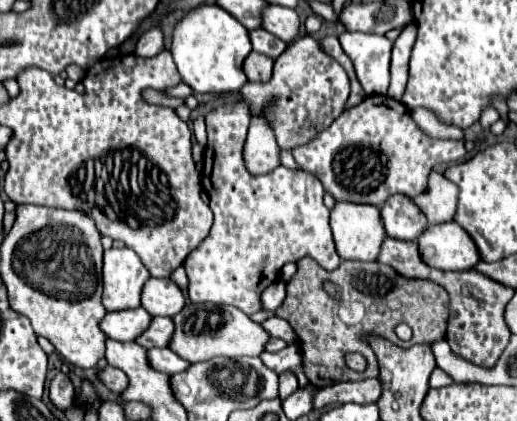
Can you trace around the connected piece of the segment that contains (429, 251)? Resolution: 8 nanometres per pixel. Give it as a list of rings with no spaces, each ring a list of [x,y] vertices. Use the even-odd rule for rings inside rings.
[[[455,221],[431,225],[419,237],[423,261],[441,271],[465,271],[479,263],[479,249],[463,227]]]

